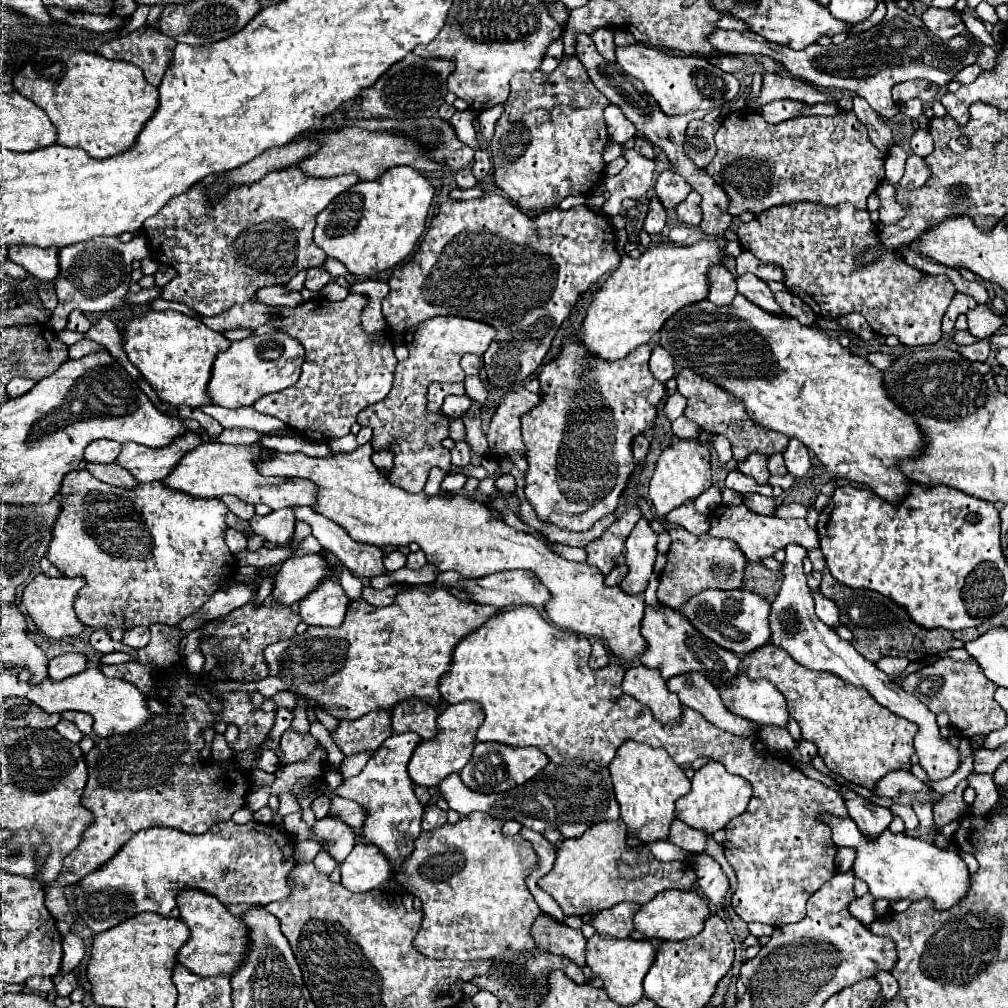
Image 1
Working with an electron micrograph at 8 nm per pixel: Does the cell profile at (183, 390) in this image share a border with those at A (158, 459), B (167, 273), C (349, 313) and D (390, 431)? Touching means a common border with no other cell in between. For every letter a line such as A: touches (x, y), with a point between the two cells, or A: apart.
A: apart
B: apart
C: touches (208, 326)
D: apart

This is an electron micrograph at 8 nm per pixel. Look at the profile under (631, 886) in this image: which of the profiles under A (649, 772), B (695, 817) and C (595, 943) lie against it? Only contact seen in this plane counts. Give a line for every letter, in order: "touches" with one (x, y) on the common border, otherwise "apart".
A: touches (625, 826)
B: apart
C: apart

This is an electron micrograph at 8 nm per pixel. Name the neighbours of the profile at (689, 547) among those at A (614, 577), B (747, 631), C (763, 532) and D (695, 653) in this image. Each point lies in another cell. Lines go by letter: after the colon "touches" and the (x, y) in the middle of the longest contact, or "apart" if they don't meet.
A: apart
B: touches (708, 589)
C: touches (733, 541)
D: touches (669, 606)

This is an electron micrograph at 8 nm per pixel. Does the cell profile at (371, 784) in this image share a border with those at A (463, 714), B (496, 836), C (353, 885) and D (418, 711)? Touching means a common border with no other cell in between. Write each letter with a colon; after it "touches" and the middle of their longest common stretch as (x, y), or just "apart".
A: touches (409, 760)
B: touches (409, 852)
C: touches (382, 852)
D: touches (410, 731)

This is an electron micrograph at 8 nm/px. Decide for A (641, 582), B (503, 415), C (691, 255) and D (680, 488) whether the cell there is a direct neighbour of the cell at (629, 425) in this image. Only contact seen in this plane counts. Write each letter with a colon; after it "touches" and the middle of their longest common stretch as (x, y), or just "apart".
A: apart
B: touches (520, 422)
C: touches (607, 358)
D: apart

